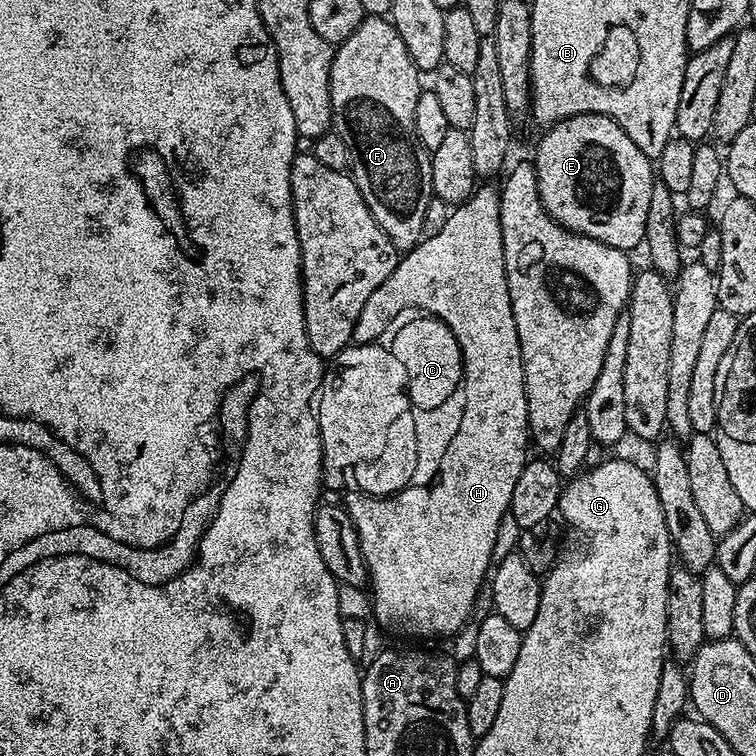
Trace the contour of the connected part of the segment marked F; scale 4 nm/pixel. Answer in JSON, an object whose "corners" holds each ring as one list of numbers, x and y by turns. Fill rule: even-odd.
{"corners":[[383,16,365,18,358,30,354,30,354,34,335,49,330,66,332,128,338,138,346,142,346,150,350,150,350,175,356,181,366,206,370,206,370,214,374,214,386,238,394,242,396,251,401,254,409,252,424,239,426,206,430,206,434,198,430,178,432,157,429,149,423,148,414,134,414,106,422,91,420,79,422,73,414,66,410,54,406,54,406,46,402,46,398,30,394,30,391,19]]}

